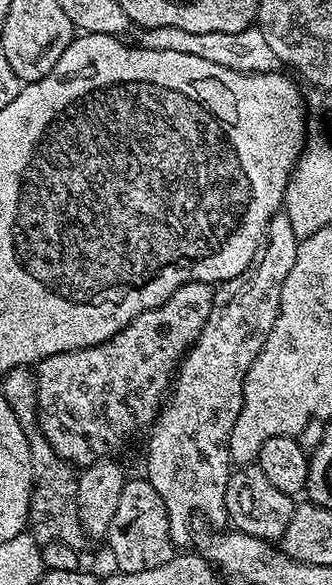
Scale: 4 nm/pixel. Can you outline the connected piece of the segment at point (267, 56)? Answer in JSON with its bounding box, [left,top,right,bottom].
[141,25,280,73]

